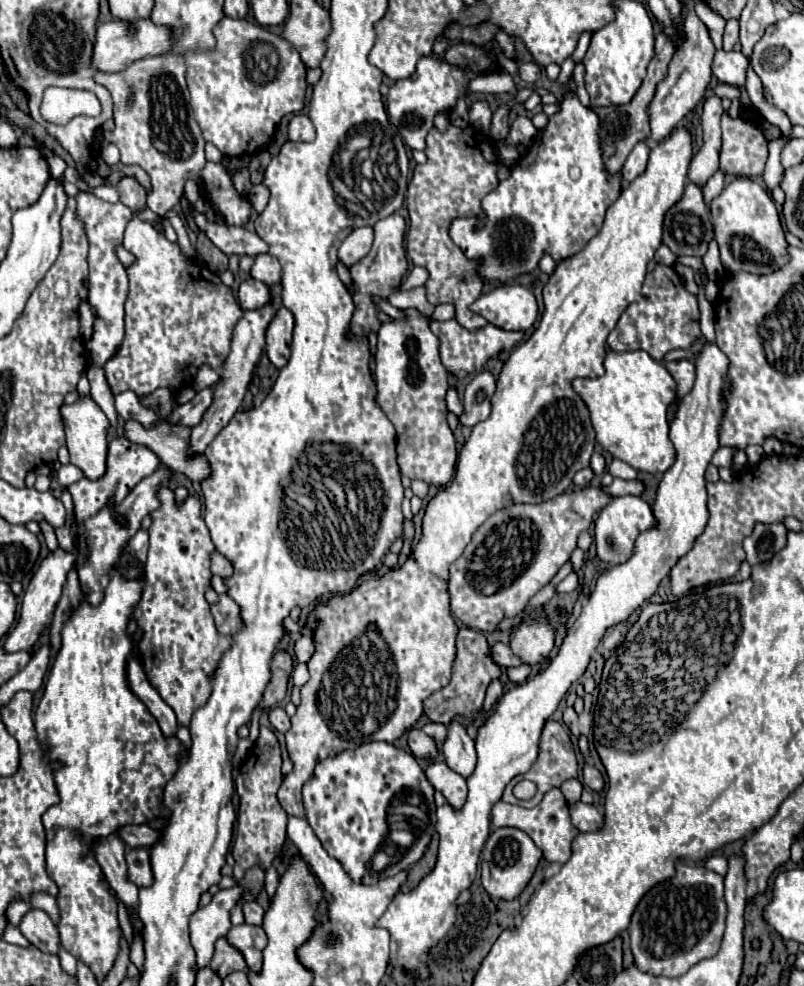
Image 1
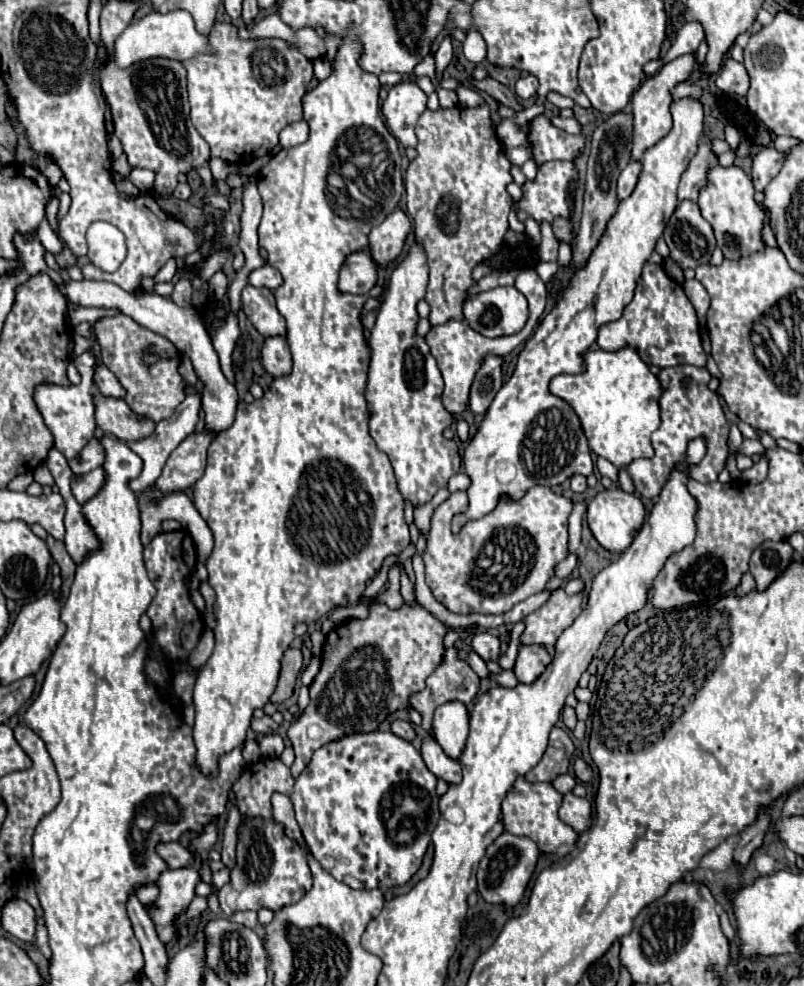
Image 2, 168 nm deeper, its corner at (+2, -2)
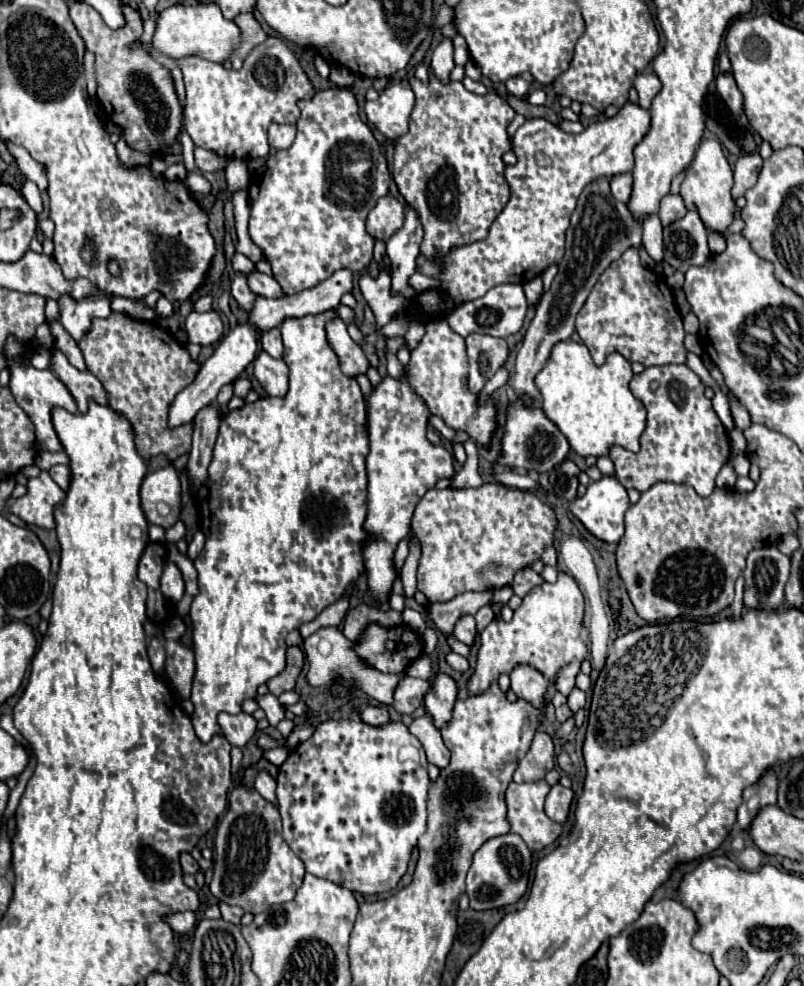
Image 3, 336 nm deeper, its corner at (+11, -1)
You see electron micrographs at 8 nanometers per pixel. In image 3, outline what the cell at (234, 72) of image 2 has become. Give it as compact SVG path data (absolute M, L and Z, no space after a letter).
M267 37L245 59L239 71L225 69L201 57L177 61L185 77L187 133L197 147L211 149L227 159L255 159L270 151L267 131L271 123L295 123L299 119L297 101L315 95L313 83L301 69L293 51L279 37Z

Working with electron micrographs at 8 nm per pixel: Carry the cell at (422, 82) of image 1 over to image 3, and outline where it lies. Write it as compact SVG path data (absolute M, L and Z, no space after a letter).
M391 83L379 99L365 103L365 115L383 137L395 141L405 135L413 105L415 95L411 87L407 83Z

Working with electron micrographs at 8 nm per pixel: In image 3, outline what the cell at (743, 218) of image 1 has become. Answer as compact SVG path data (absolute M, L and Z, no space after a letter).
M703 139L695 159L691 165L685 169L685 179L681 181L681 191L679 195L685 201L685 207L691 211L697 211L701 221L719 233L725 233L729 223L733 221L733 211L735 211L735 201L731 197L731 187L733 187L733 171L723 155L723 149L719 141L715 139Z

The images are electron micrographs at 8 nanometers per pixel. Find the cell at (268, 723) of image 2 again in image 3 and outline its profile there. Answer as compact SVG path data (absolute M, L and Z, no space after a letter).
M221 713L217 717L217 723L221 727L223 737L237 747L243 747L257 733L257 721L247 713L237 713L237 715Z

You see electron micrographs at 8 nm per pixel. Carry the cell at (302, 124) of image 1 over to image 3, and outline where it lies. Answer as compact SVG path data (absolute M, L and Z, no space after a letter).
M277 125L269 127L269 145L273 149L289 149L295 139L295 125Z

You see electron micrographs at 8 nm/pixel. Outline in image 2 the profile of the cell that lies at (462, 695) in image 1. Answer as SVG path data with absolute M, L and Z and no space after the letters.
M450 646L442 658L442 664L434 670L434 674L426 680L426 688L418 694L412 694L410 698L410 704L414 710L418 710L422 714L422 728L426 732L432 730L432 718L434 718L434 710L450 700L458 700L462 704L470 704L476 694L478 694L478 686L480 686L480 678L478 674L468 666L466 660L462 660L458 656L458 648L456 646Z

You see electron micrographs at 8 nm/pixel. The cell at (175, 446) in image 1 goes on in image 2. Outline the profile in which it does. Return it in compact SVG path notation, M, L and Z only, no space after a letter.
M96 394L94 404L100 432L116 436L120 440L142 440L154 434L156 424L142 416L134 416L134 412L130 412L124 400L114 400Z

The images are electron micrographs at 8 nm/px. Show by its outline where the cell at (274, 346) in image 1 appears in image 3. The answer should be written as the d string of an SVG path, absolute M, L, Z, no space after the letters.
M267 351L255 359L255 377L271 397L283 397L289 391L289 367L285 361L273 359Z

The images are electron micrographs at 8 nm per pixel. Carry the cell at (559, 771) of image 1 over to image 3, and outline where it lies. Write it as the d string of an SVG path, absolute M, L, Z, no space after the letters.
M537 733L531 749L527 755L519 761L517 775L523 781L539 781L555 767L555 751L553 751L553 739L547 733Z

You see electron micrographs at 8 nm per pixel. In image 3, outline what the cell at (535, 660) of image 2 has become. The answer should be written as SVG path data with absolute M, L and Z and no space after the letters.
M519 665L511 671L511 689L519 699L525 699L537 709L545 709L545 693L549 689L549 681L529 665Z

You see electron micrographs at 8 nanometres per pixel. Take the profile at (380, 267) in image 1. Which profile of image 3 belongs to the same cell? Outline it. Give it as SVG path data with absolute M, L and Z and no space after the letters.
M381 197L377 201L377 205L369 211L367 217L367 231L373 237L379 237L383 241L387 241L397 229L401 229L403 225L403 203L395 197Z

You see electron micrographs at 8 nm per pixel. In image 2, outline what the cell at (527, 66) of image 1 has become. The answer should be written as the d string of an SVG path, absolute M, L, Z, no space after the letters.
M528 74L526 78L520 78L516 82L516 94L520 98L532 98L536 94L536 88L538 88L538 80L532 74Z

